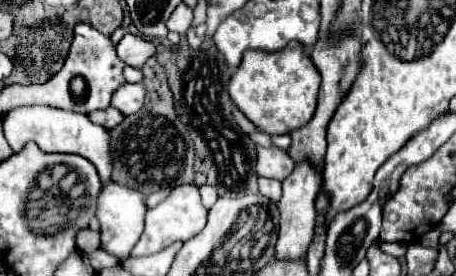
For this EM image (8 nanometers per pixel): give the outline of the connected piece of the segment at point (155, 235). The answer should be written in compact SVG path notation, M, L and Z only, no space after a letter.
M180 185L174 187L174 191L154 209L146 213L148 225L144 227L144 233L136 247L132 249L132 257L142 257L142 255L154 255L166 247L170 247L174 241L188 241L190 237L198 235L208 219L208 209L202 205L200 191L196 185Z

